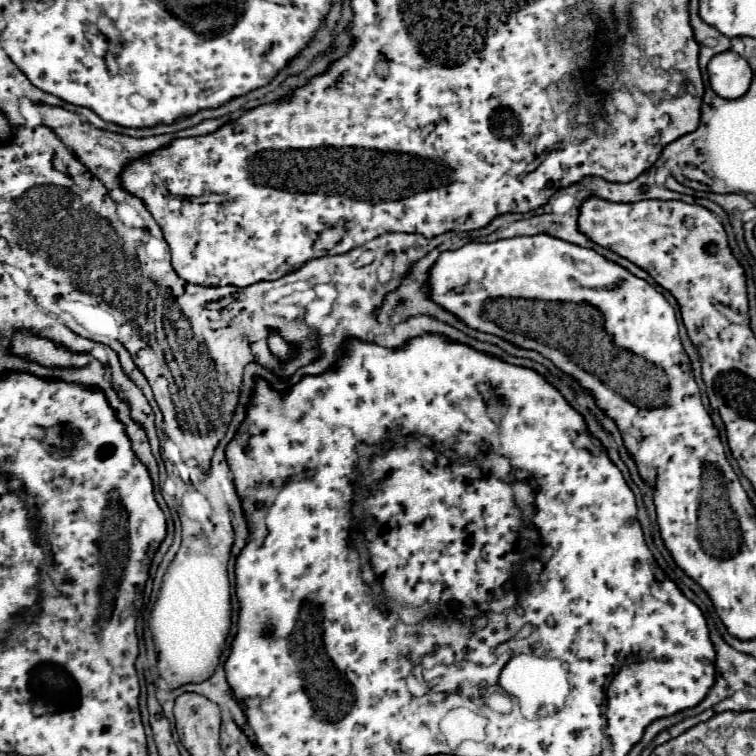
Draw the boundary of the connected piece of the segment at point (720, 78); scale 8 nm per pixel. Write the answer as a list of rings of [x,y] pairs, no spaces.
[[[721,52],[709,60],[709,84],[721,98],[741,98],[751,84],[753,70],[737,52]]]

